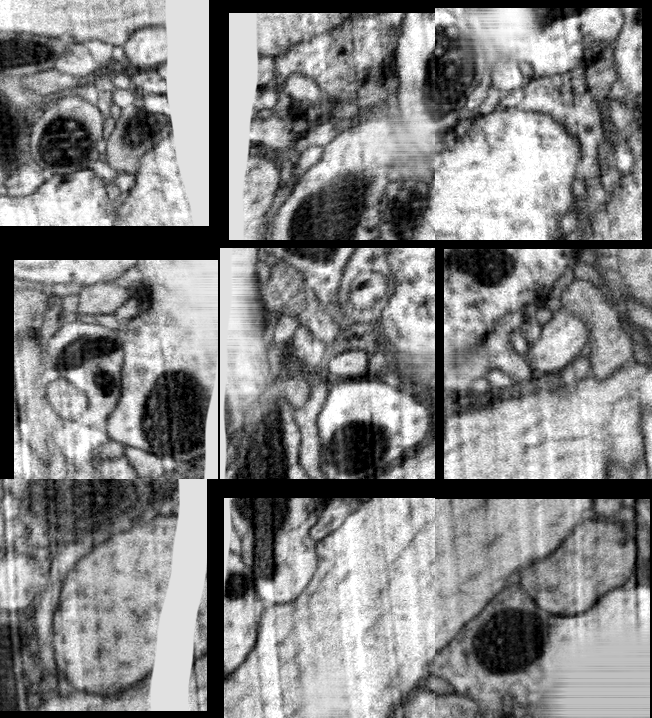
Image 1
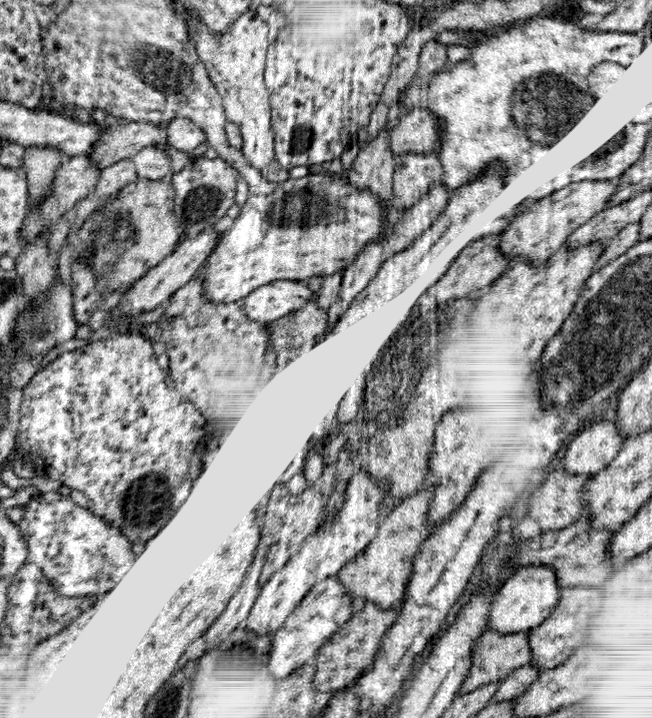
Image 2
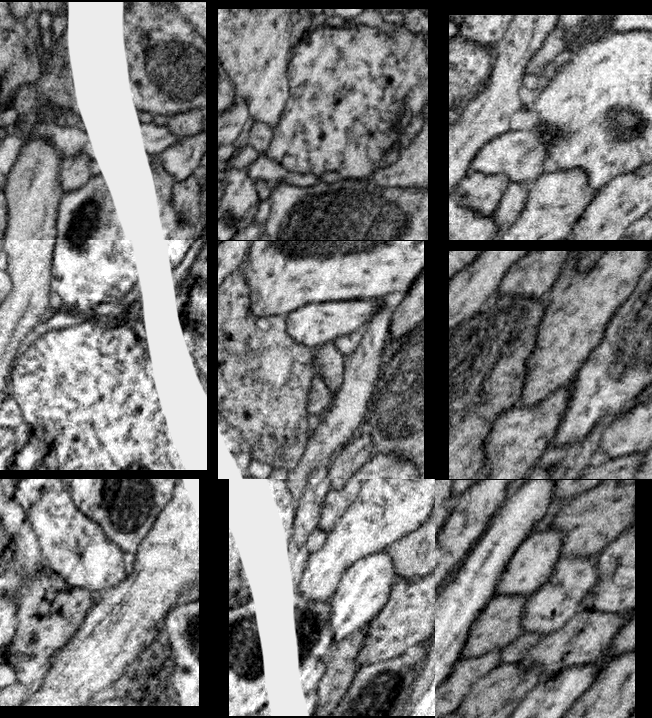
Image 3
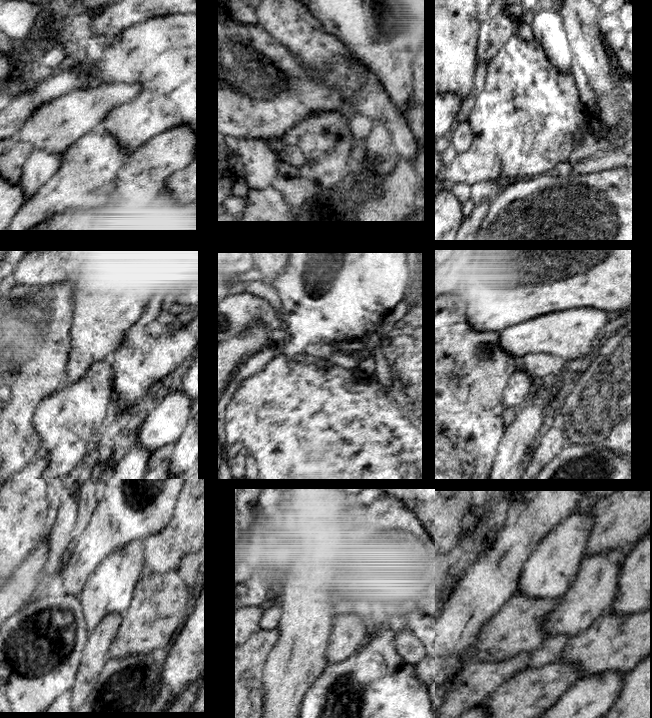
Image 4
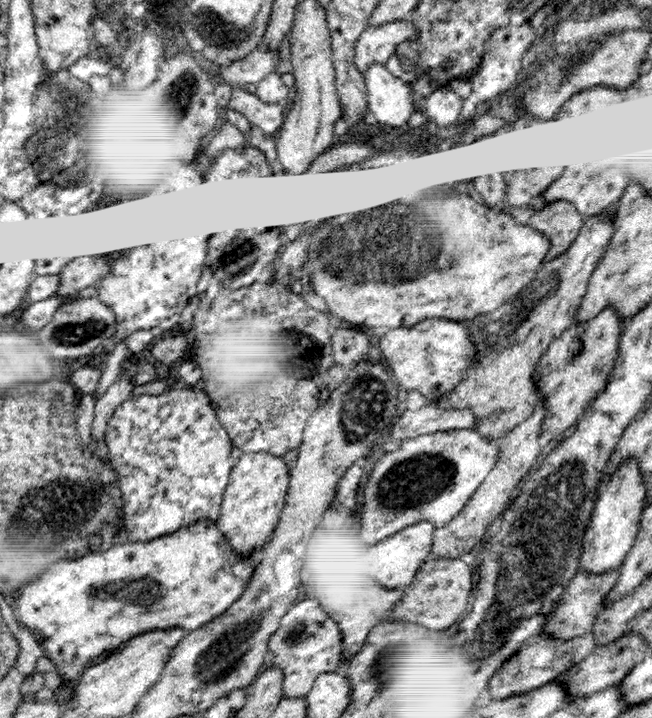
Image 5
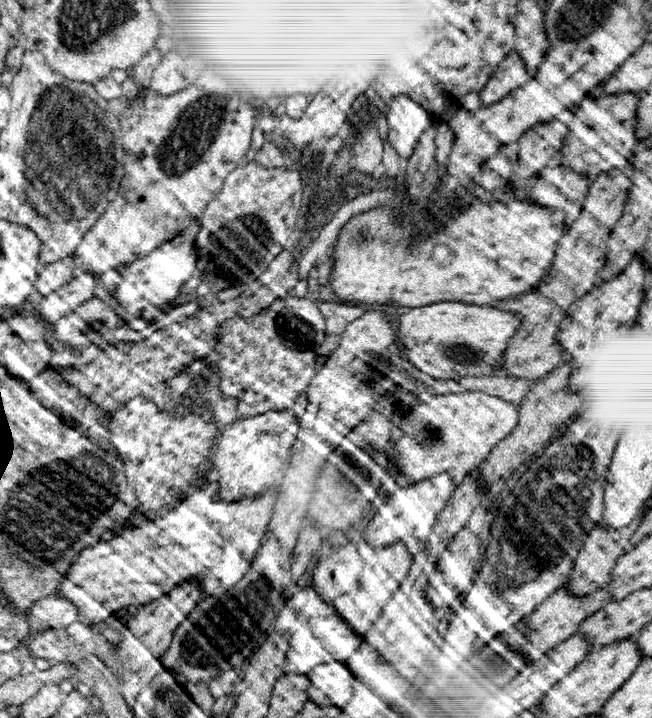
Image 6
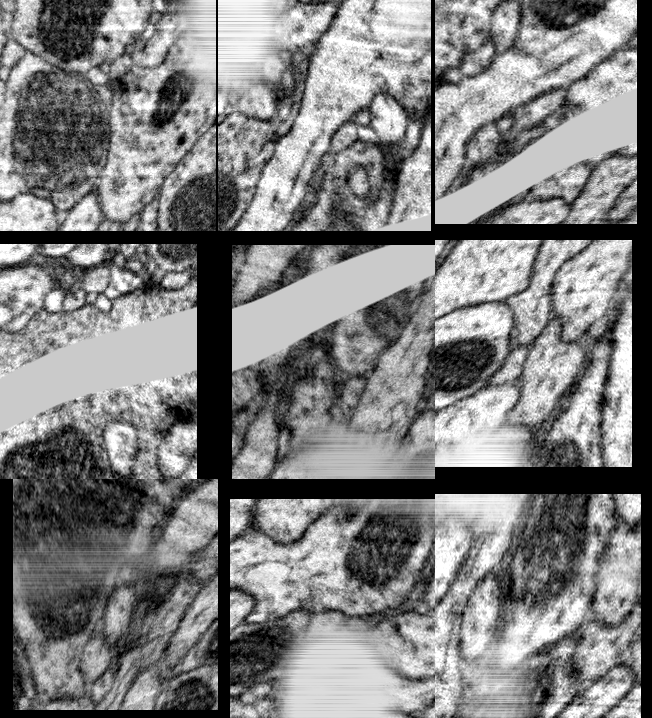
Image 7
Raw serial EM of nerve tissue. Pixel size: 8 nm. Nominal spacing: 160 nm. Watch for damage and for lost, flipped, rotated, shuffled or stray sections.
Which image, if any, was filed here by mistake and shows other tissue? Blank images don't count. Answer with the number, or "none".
1

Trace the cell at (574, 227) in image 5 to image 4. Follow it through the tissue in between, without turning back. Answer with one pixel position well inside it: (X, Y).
(60, 259)

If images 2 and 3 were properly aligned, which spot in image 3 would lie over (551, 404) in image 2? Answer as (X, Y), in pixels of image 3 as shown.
(573, 411)

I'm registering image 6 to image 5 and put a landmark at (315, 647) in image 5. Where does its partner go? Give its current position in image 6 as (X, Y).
(298, 639)

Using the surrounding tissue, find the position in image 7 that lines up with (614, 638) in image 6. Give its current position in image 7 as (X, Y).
(627, 692)

